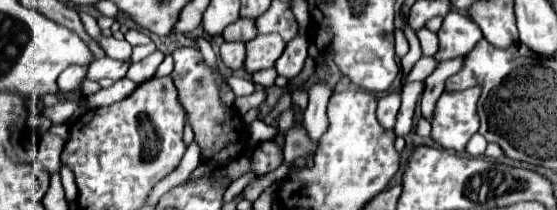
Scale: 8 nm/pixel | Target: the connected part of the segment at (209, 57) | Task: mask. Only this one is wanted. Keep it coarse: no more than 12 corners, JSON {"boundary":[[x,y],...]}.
{"boundary":[[199,37],[198,48],[204,62],[218,70],[217,55],[213,51],[211,43]]}

